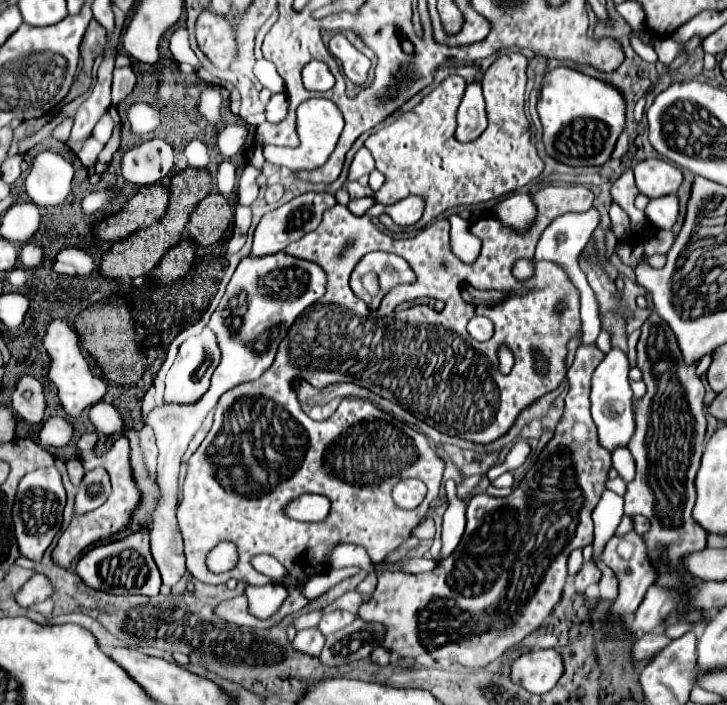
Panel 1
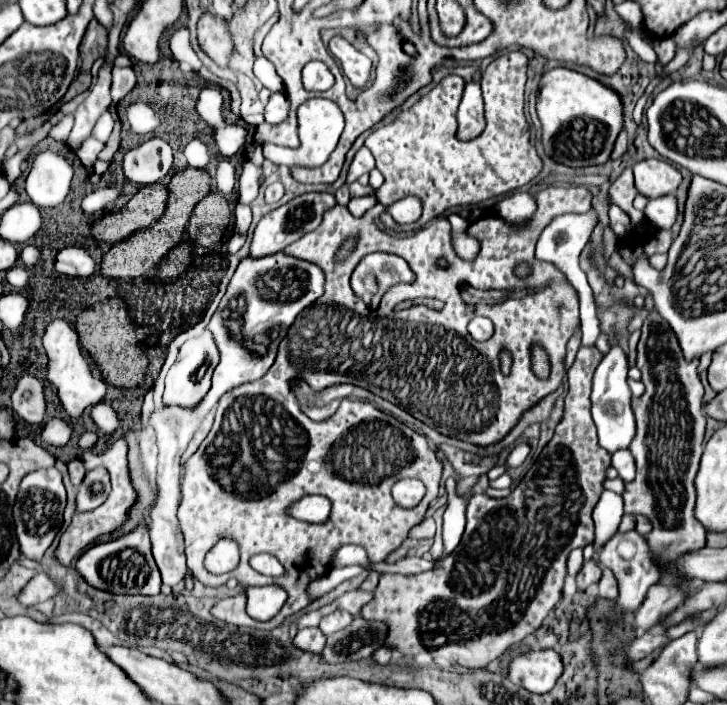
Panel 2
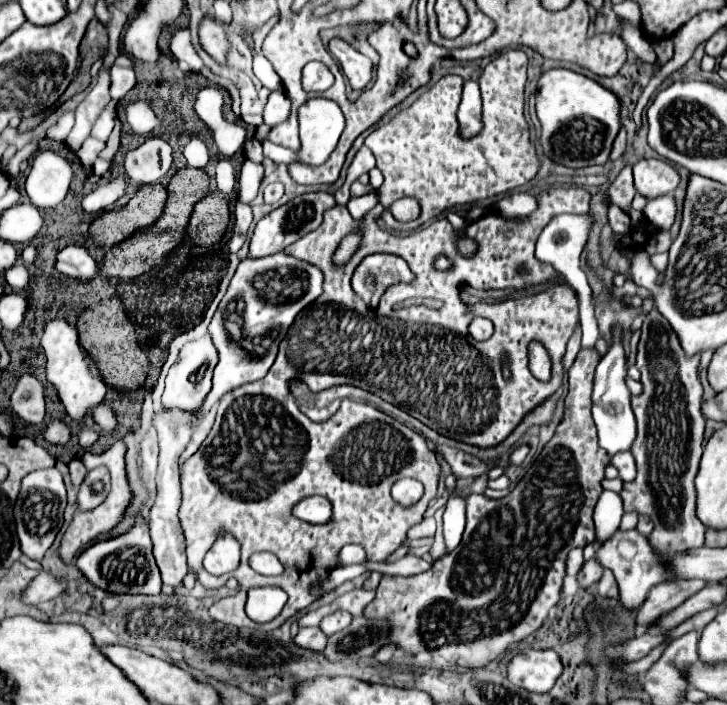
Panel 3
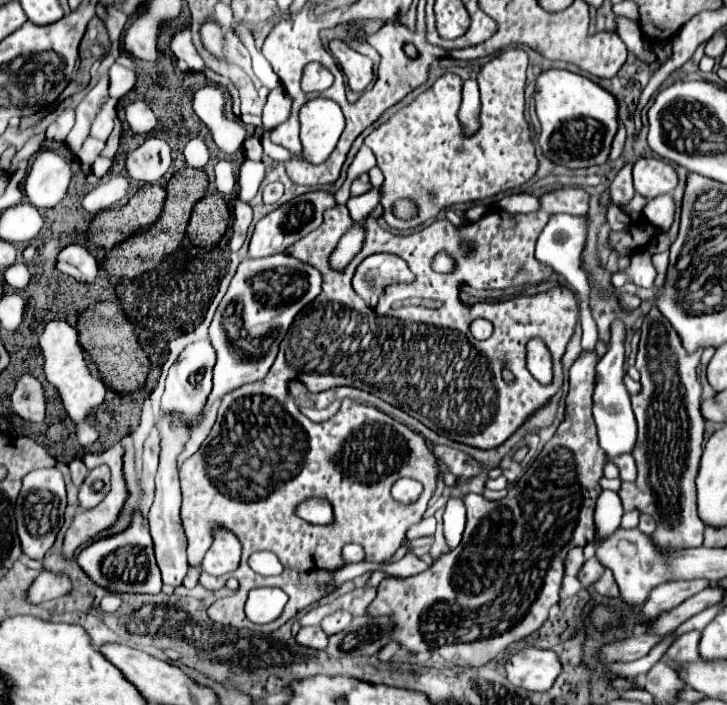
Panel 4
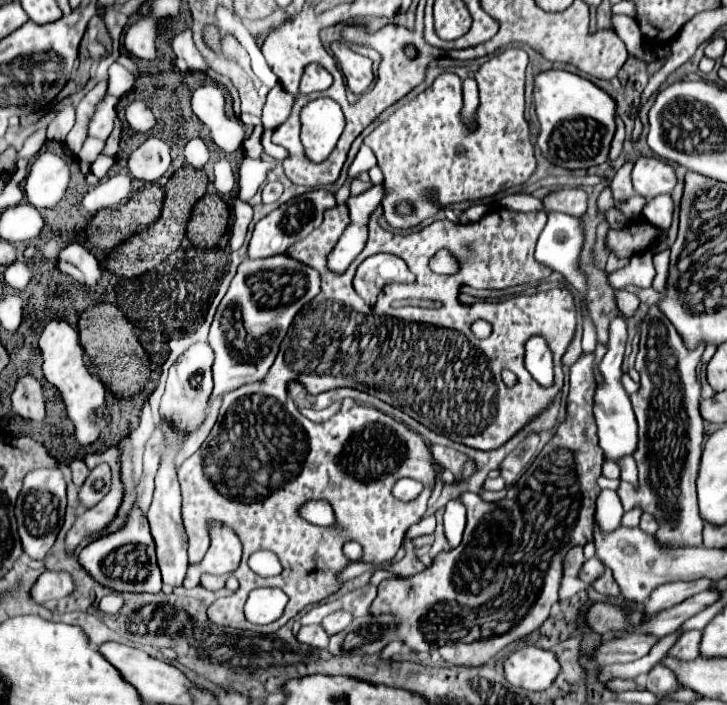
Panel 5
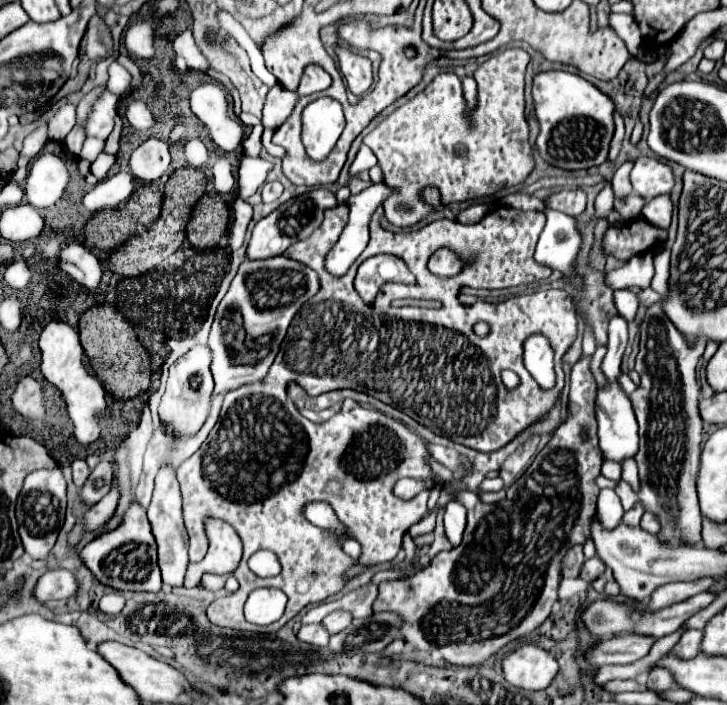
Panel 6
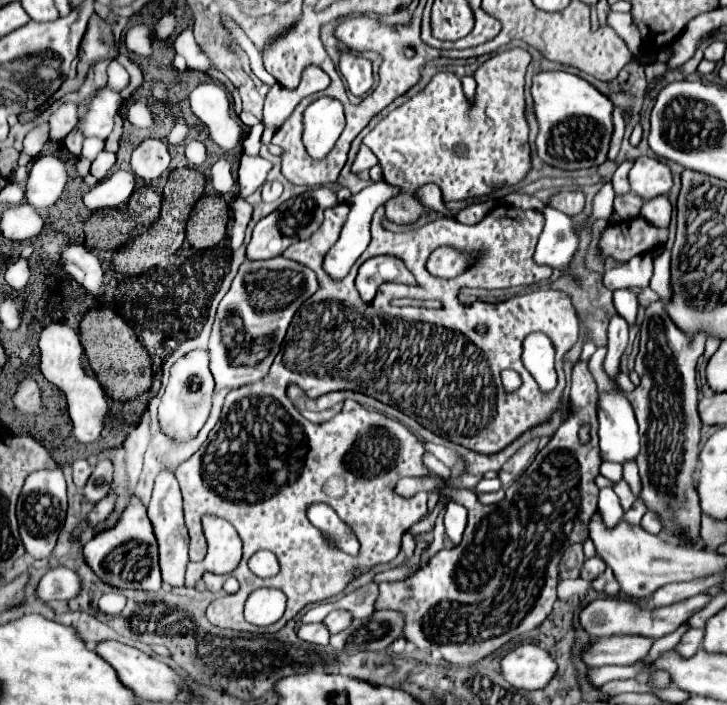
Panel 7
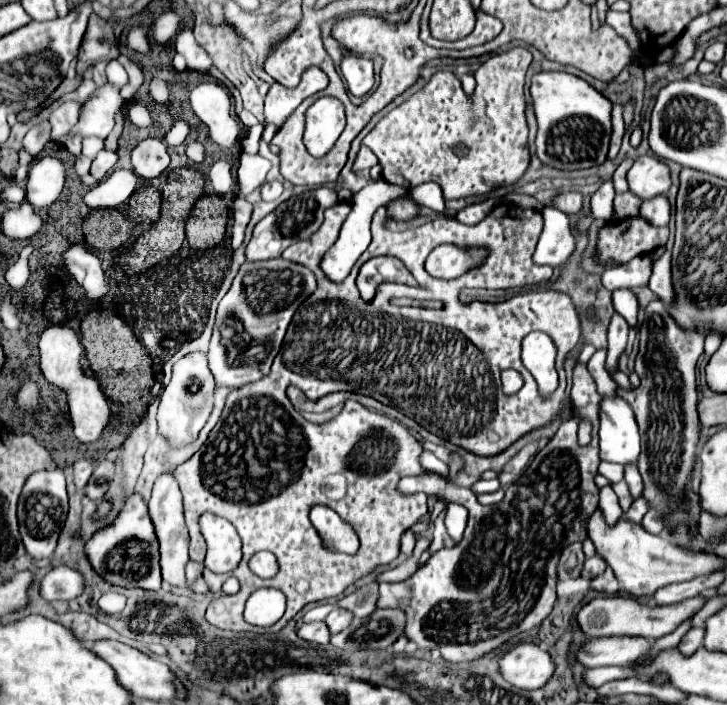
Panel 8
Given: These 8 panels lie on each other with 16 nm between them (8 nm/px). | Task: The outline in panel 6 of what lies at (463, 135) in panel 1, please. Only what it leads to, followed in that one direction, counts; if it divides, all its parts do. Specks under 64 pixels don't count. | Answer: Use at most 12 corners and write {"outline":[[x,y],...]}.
{"outline":[[464,76],[464,98],[468,110],[476,106],[476,80]]}

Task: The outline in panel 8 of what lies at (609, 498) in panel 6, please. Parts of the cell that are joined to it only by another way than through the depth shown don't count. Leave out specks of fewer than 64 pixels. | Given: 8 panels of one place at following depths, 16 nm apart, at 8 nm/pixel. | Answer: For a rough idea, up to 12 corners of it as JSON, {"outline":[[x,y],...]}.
{"outline":[[610,484],[600,488],[600,504],[608,524],[622,516]]}

